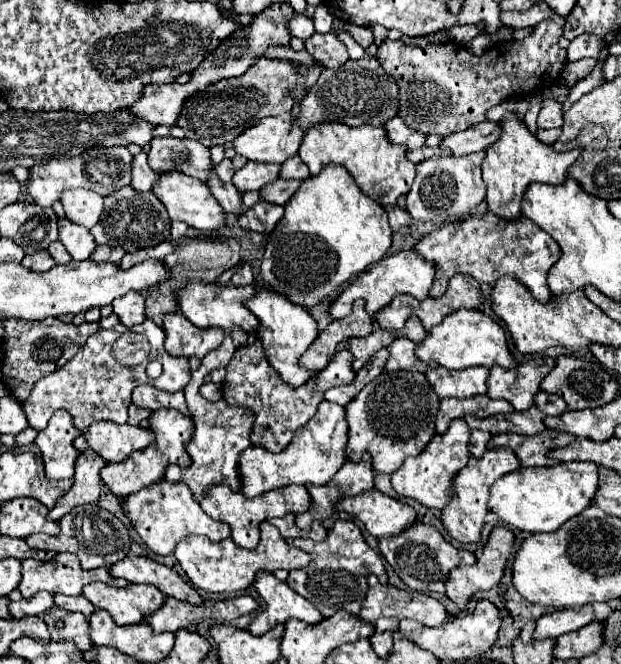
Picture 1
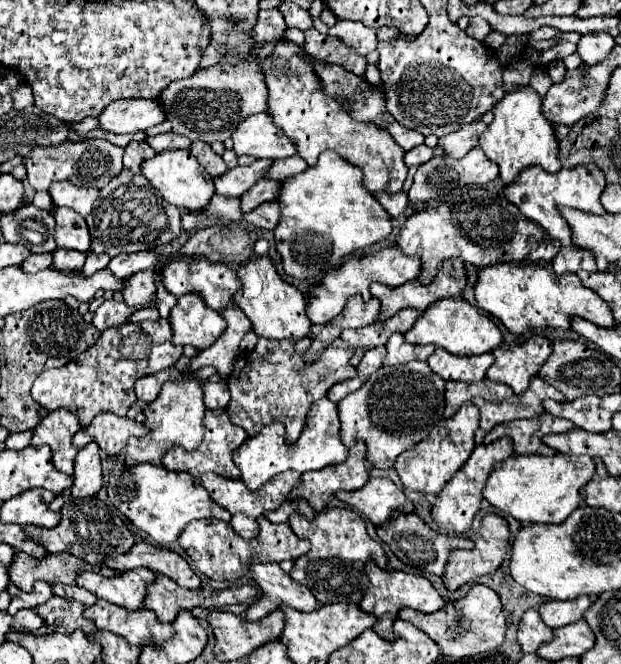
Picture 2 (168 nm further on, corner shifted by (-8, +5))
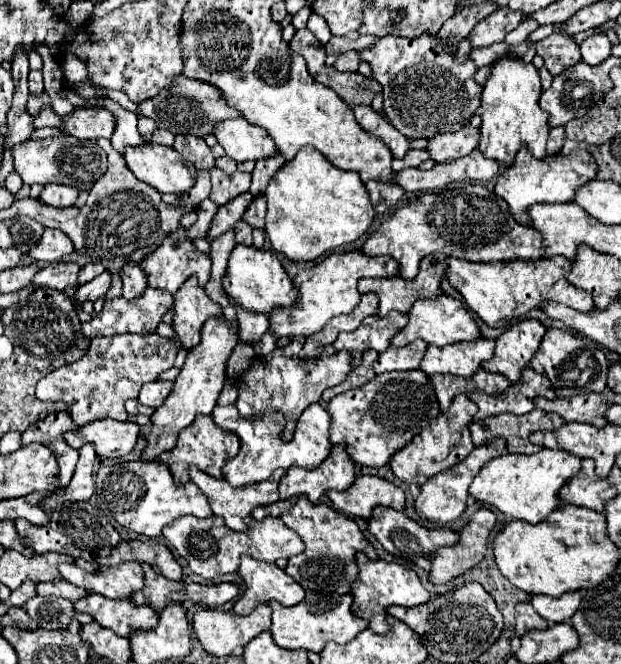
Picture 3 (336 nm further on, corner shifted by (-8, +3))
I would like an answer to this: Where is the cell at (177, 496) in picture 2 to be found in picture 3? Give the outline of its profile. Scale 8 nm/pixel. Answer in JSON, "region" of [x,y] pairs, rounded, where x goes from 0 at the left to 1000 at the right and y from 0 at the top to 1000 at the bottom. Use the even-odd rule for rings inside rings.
{"region":[[[187,696],[180,702],[164,702],[155,717],[155,762],[174,780],[184,780],[196,795],[219,804],[254,810],[261,795],[300,774],[316,780],[341,777],[332,744],[312,732],[312,726],[283,729],[271,702],[258,696]]]}

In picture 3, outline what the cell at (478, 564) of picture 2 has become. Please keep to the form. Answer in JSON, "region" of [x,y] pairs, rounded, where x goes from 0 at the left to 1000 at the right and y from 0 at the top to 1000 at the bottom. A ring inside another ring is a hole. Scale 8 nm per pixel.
{"region":[[[773,765],[770,771],[763,771],[757,786],[738,801],[738,819],[705,825],[696,837],[692,877],[721,880],[728,870],[763,855],[779,840],[786,807],[795,789],[799,777],[786,765]]]}

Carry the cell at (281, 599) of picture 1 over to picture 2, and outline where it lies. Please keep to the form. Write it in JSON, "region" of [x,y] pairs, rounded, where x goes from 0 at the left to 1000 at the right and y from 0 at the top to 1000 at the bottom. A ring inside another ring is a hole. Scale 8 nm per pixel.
{"region":[[[406,849],[403,861],[422,889],[422,901],[399,916],[399,937],[415,937],[451,913],[467,913],[483,922],[512,919],[515,910],[502,892],[496,892],[486,880],[477,880],[461,861],[451,858],[448,849]]]}

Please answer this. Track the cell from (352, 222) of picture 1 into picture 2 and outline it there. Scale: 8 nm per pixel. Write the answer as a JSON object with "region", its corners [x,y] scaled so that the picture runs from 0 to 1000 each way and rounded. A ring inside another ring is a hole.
{"region":[[[535,226],[519,229],[509,250],[496,253],[486,262],[461,268],[454,274],[448,307],[451,307],[454,325],[451,325],[451,337],[441,346],[444,377],[454,386],[457,410],[473,422],[519,419],[528,410],[541,407],[567,383],[583,380],[586,373],[612,361],[622,361],[631,352],[631,328],[609,307],[609,301],[583,280],[583,259]]]}

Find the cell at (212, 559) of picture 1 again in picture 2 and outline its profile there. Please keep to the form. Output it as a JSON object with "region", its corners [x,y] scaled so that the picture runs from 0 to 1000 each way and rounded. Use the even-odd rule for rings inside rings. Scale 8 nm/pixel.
{"region":[[[425,777],[415,780],[419,804],[409,813],[396,813],[383,807],[370,789],[361,789],[357,783],[312,783],[303,789],[303,795],[290,804],[290,822],[300,828],[300,834],[312,843],[312,852],[322,864],[341,870],[341,873],[386,873],[406,849],[412,846],[454,846],[454,843],[480,843],[493,831],[499,831],[496,813],[483,813],[473,807],[467,789],[438,789]]]}

